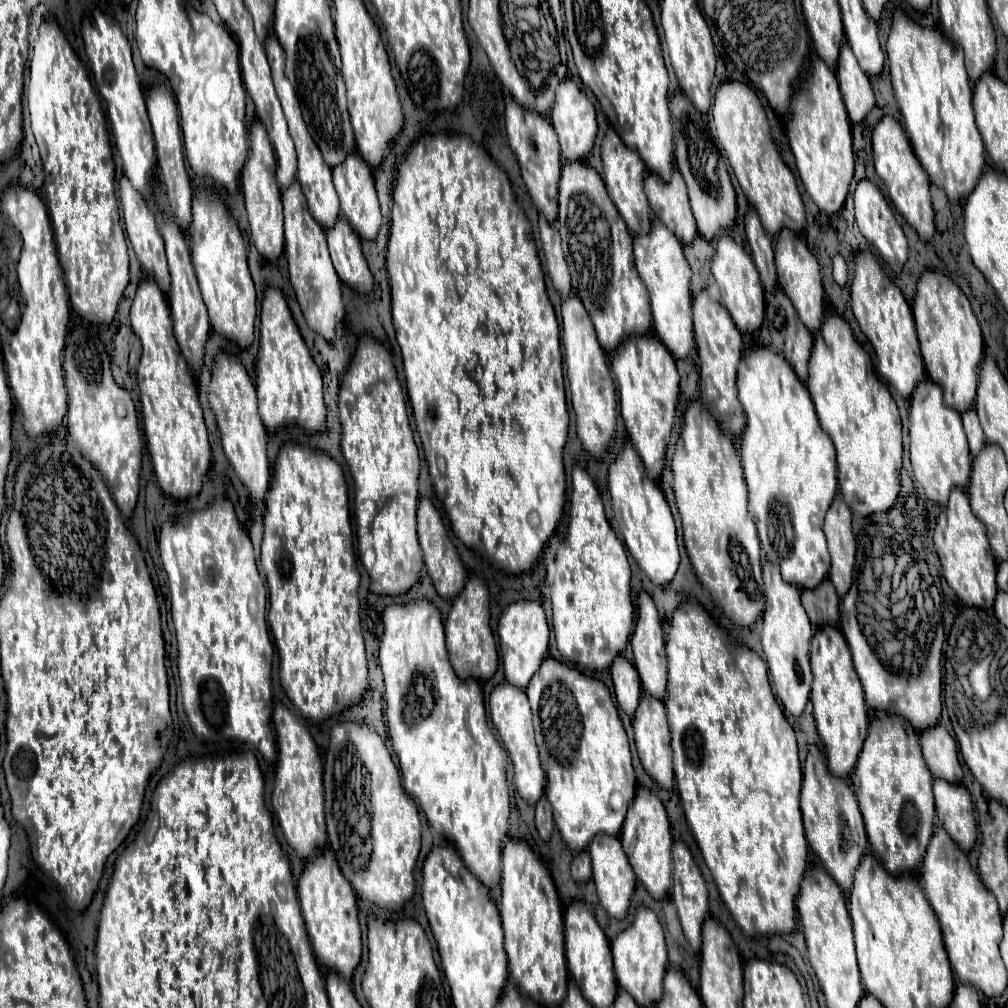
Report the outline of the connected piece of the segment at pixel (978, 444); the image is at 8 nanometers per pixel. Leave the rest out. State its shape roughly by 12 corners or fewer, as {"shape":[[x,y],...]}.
{"shape":[[976,410],[964,412],[962,422],[970,454],[978,456],[984,446]]}

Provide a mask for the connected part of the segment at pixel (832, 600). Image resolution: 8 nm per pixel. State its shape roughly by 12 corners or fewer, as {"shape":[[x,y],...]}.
{"shape":[[828,580],[802,590],[814,626],[838,622],[840,598]]}

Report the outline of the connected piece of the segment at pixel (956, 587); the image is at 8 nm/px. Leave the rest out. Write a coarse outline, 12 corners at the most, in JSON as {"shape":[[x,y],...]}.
{"shape":[[962,488],[950,492],[936,544],[966,606],[992,608],[996,560]]}

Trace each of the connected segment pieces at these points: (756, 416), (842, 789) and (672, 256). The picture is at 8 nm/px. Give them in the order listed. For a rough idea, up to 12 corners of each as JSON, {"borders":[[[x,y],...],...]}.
{"borders":[[[774,348],[746,352],[742,466],[766,558],[828,574],[836,450]],[[810,746],[800,808],[844,894],[868,844],[854,792]],[[652,220],[633,239],[652,328],[674,358],[694,348],[690,266]]]}

